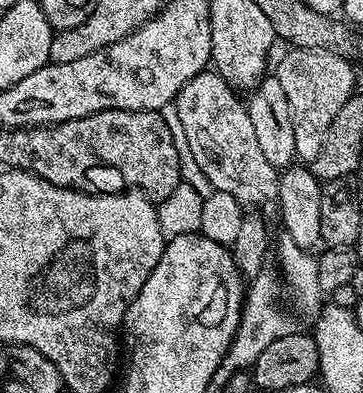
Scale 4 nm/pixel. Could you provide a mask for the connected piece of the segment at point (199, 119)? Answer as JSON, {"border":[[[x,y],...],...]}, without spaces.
{"border":[[[204,71],[189,79],[185,87],[181,87],[174,103],[197,167],[201,167],[201,171],[208,177],[214,192],[233,195],[233,199],[237,199],[244,207],[267,205],[270,201],[272,204],[279,195],[280,170],[275,169],[273,163],[265,160],[265,155],[257,143],[257,134],[253,132],[253,123],[249,120],[249,111],[241,97],[239,101],[239,97],[240,94],[232,89],[231,84],[220,77],[218,72]]]}

